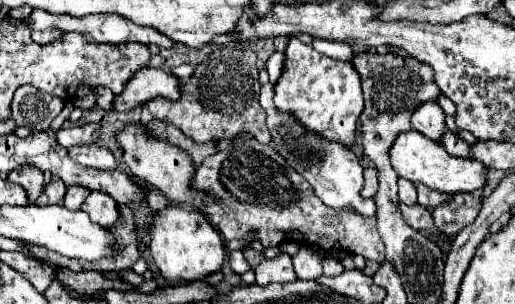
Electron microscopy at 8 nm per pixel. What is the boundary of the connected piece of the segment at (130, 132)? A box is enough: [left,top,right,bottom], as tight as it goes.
[117,127,203,209]

